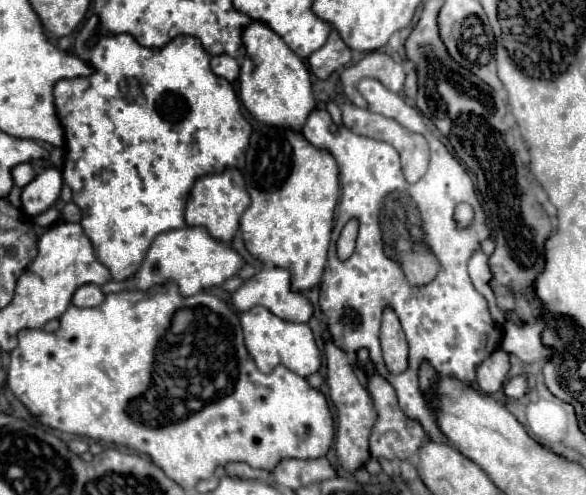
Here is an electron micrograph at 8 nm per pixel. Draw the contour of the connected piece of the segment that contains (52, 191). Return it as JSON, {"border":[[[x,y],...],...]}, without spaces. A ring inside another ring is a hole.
{"border":[[[45,169],[43,173],[39,173],[25,189],[21,195],[21,203],[27,215],[35,217],[43,211],[47,211],[61,193],[61,173],[57,169]]]}

